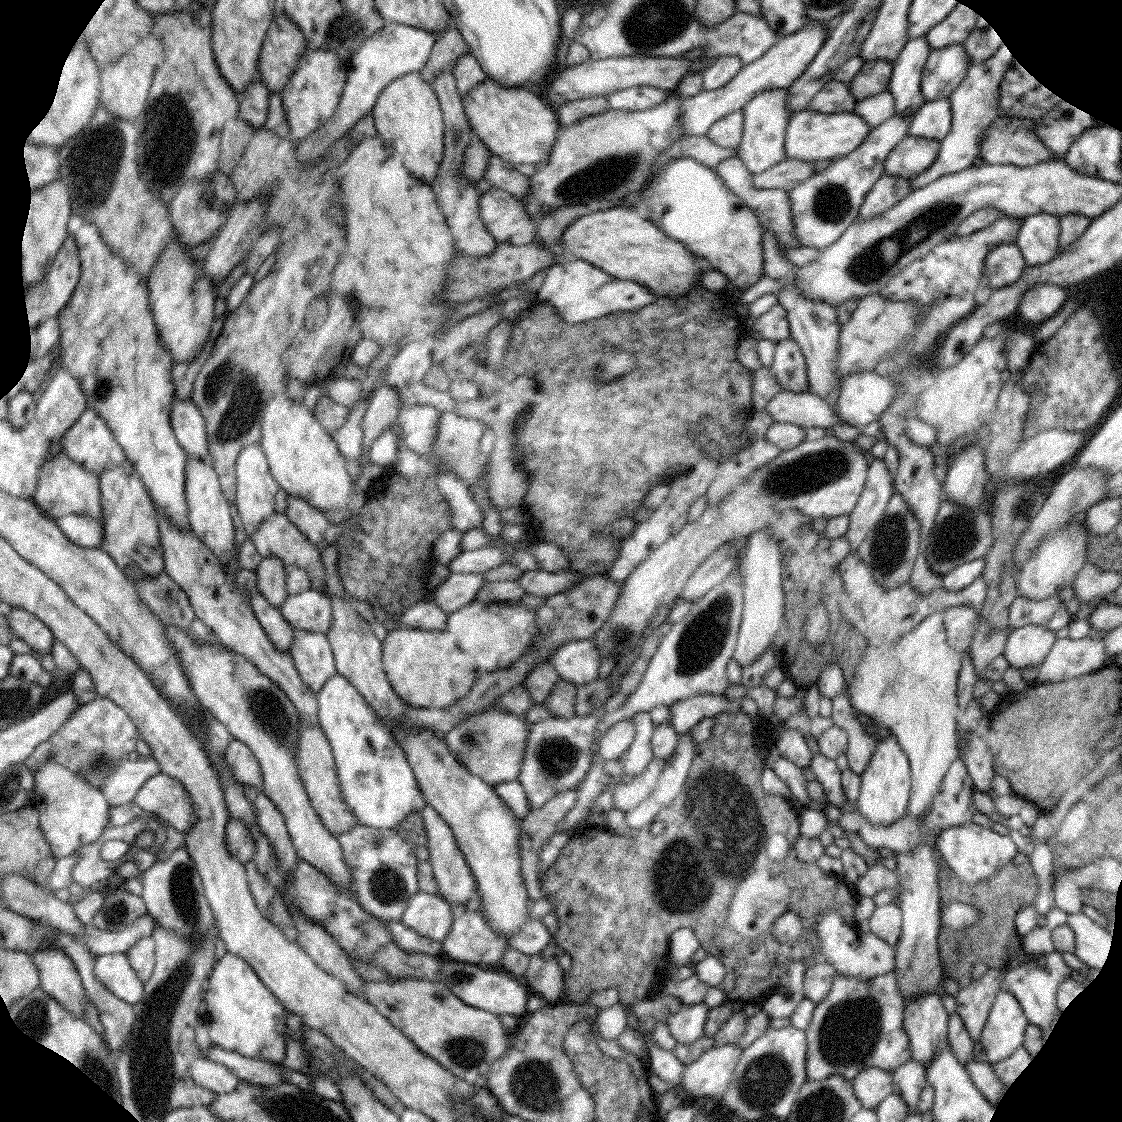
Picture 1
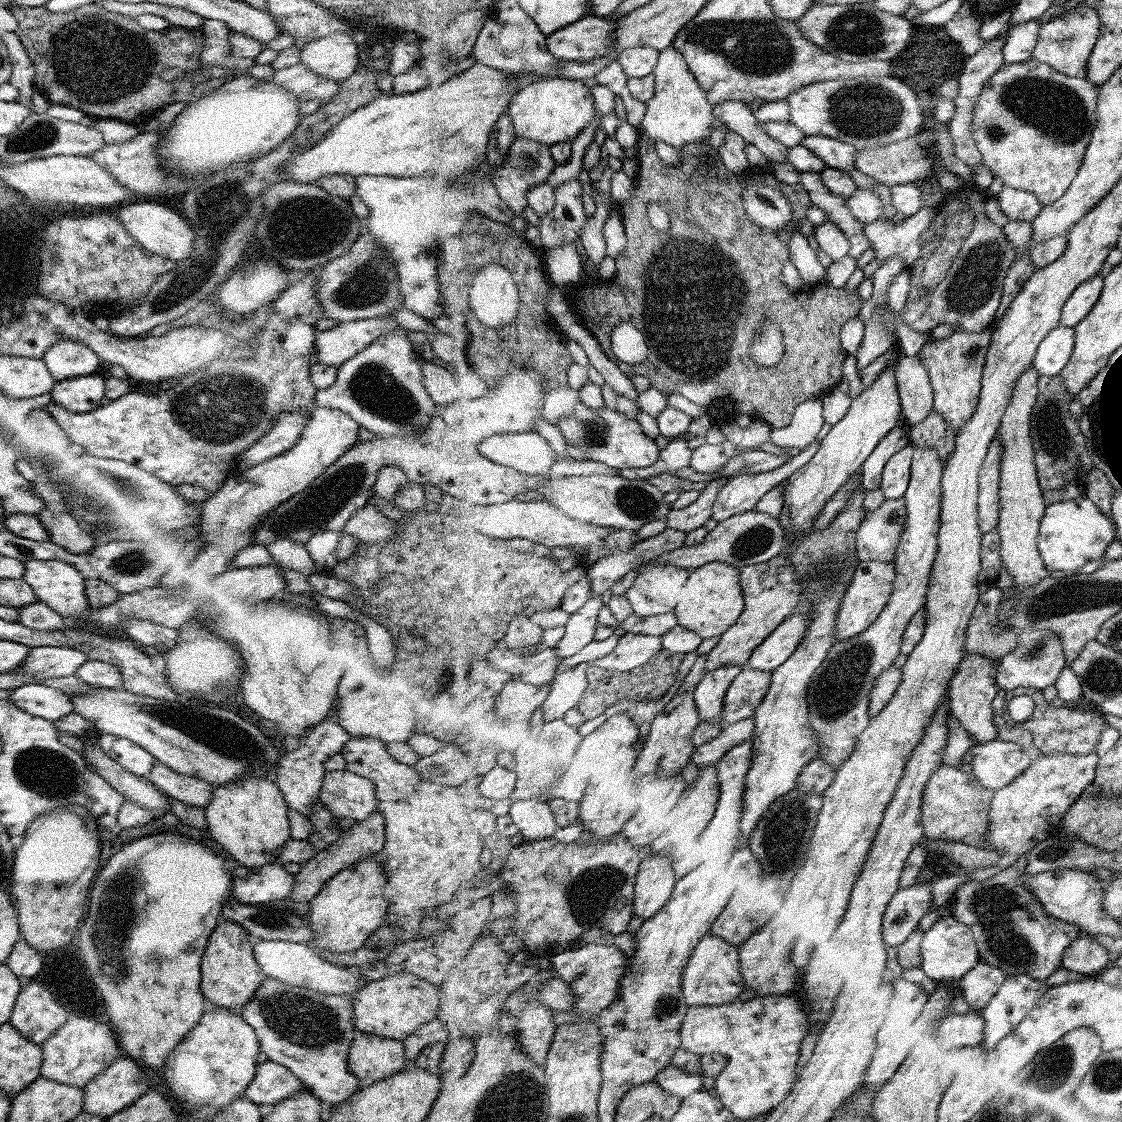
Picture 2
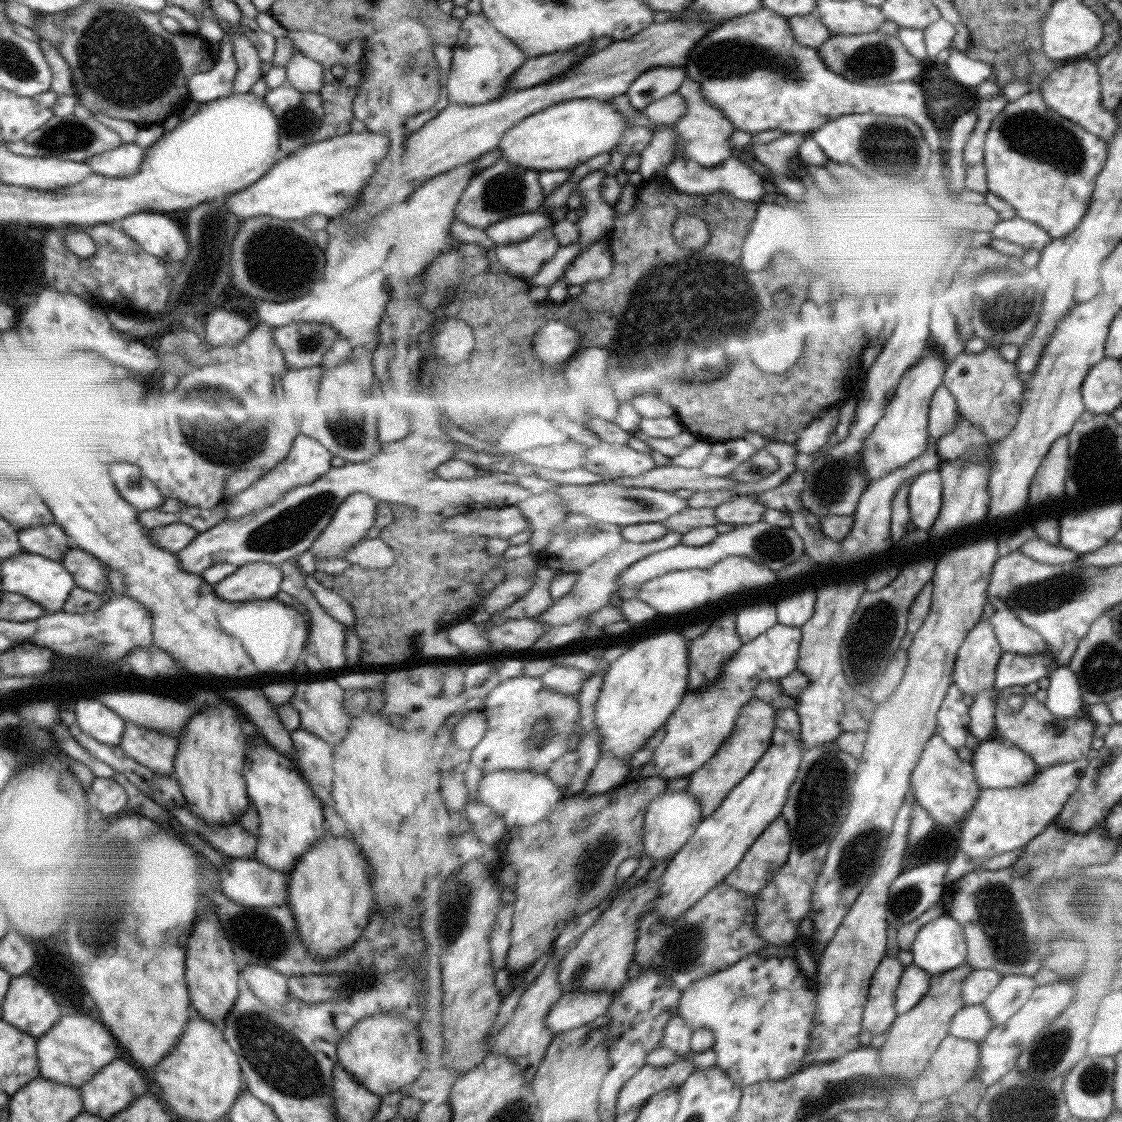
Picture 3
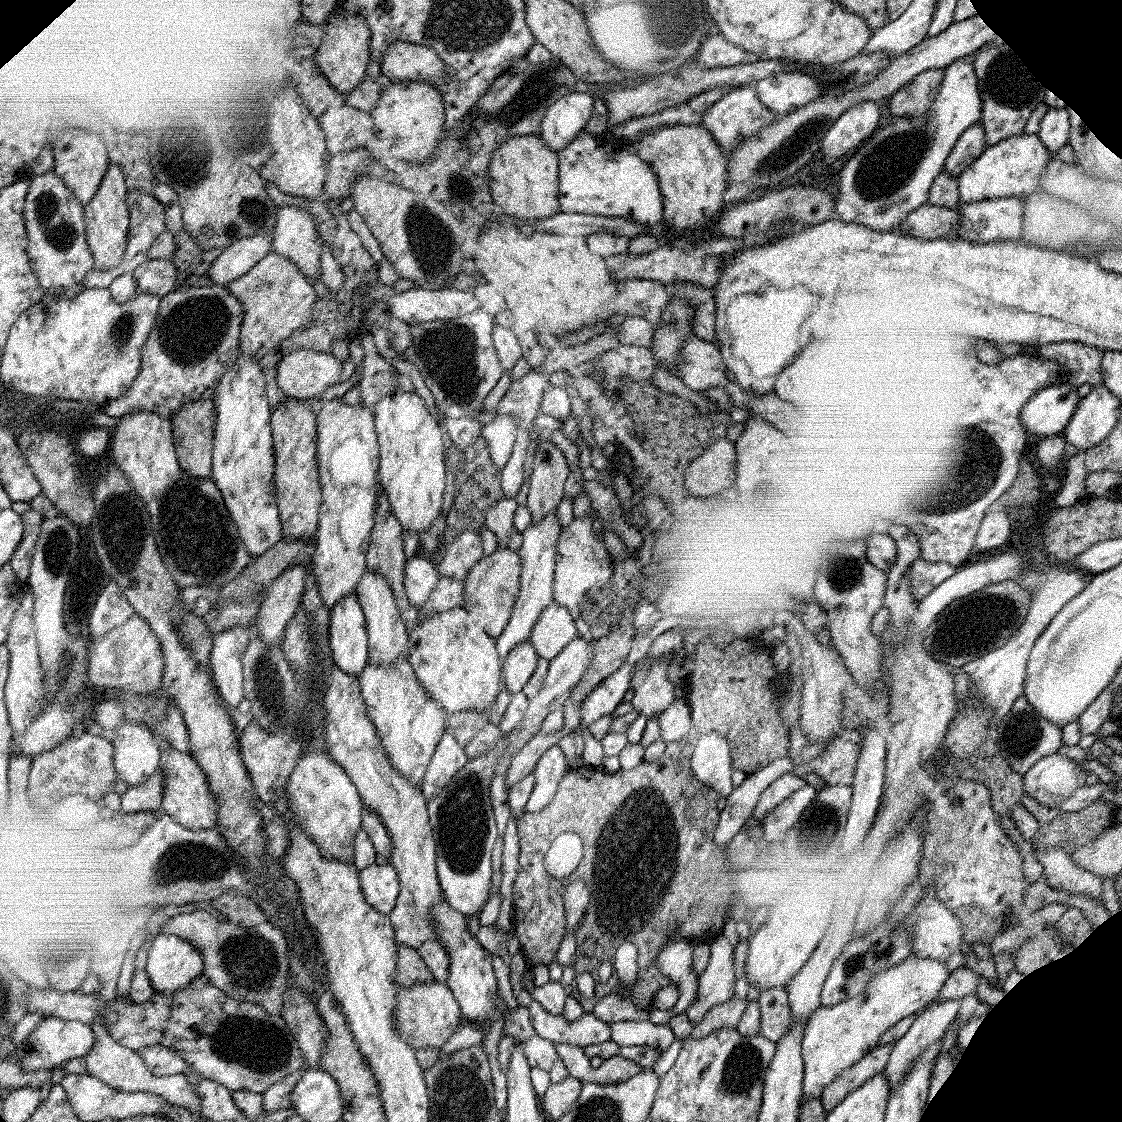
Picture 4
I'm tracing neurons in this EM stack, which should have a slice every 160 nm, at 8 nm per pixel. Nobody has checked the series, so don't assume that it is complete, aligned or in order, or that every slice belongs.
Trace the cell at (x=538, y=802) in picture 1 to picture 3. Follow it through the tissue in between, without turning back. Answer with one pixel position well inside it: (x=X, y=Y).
(x=744, y=510)

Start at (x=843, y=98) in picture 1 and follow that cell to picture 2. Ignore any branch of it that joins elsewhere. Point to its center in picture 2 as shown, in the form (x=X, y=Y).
(x=35, y=617)

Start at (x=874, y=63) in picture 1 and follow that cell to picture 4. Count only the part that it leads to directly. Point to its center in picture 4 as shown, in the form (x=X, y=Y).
(x=971, y=142)

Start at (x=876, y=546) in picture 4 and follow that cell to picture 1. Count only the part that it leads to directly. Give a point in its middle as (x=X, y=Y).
(x=874, y=497)

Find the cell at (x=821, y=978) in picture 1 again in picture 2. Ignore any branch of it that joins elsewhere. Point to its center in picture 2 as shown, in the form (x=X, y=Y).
(x=740, y=118)

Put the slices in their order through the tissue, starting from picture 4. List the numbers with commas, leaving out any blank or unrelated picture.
4, 3, 2, 1

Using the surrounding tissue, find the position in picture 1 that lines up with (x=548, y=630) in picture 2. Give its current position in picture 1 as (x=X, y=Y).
(x=518, y=505)

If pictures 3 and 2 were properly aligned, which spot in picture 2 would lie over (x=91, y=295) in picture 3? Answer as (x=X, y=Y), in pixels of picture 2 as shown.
(x=71, y=290)

